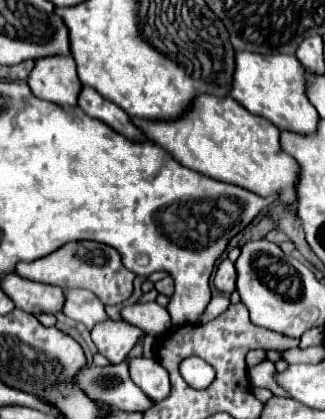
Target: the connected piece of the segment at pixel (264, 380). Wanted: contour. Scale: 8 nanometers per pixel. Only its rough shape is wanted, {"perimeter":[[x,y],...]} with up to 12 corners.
{"perimeter":[[271,361],[249,367],[253,387],[265,387],[273,395],[291,397],[275,383]]}

